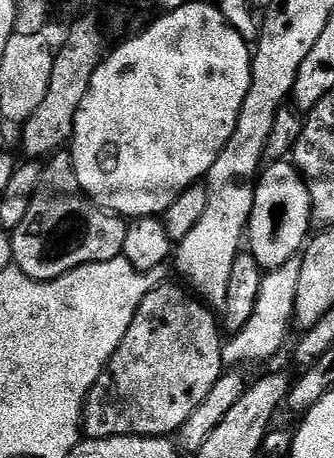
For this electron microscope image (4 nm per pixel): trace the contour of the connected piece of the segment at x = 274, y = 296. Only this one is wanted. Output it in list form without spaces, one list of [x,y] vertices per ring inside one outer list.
[[[299,256],[290,258],[282,267],[269,269],[258,287],[258,304],[254,306],[254,315],[242,331],[231,334],[223,342],[224,364],[228,367],[244,367],[247,361],[264,361],[272,357],[284,345],[288,337],[288,325],[294,321],[294,295],[298,295],[298,271],[302,271]]]

